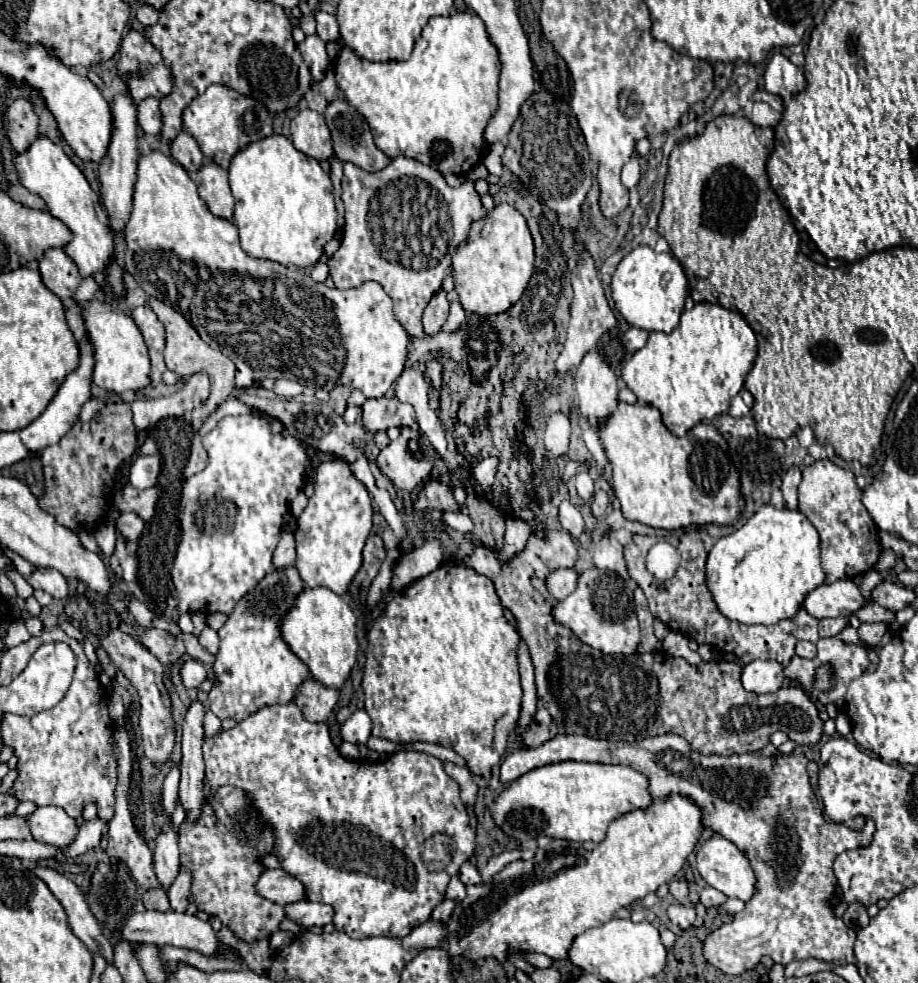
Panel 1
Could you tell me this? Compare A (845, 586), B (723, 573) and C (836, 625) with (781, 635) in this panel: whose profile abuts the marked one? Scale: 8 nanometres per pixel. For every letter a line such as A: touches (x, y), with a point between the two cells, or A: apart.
A: touches (810, 614)
B: touches (726, 616)
C: touches (817, 629)

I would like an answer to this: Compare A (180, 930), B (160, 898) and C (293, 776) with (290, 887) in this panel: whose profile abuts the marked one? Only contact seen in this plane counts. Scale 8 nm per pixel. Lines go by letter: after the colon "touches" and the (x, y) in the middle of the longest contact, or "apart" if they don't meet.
A: apart
B: apart
C: touches (296, 878)

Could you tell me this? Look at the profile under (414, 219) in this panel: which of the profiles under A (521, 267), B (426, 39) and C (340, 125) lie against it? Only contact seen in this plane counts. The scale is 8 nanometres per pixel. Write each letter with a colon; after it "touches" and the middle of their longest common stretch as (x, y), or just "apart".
A: touches (464, 240)
B: touches (420, 162)
C: touches (367, 170)

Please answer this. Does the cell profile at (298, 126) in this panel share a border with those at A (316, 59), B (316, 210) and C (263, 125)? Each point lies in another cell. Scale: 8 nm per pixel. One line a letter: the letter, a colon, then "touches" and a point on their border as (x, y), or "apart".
A: apart
B: touches (301, 150)
C: apart

